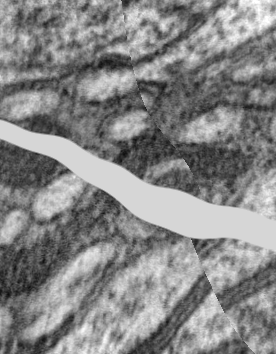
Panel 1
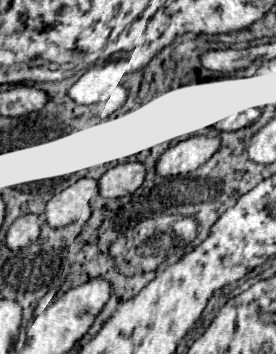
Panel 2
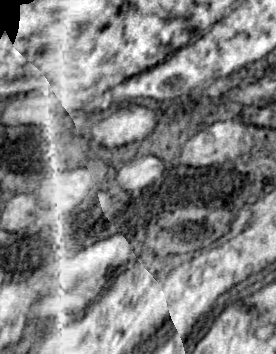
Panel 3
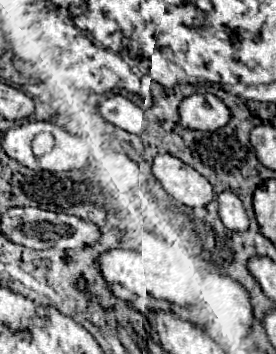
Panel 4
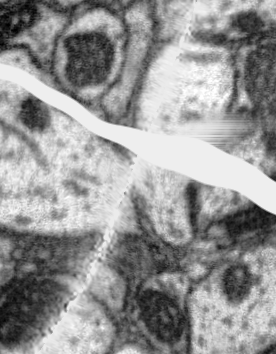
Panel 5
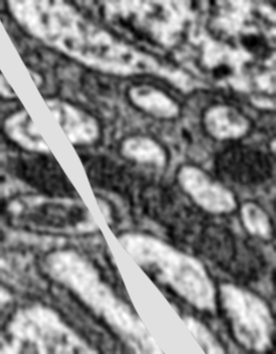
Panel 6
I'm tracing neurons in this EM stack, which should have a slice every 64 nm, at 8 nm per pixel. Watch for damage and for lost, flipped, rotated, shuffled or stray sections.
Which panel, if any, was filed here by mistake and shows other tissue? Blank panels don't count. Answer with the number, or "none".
5

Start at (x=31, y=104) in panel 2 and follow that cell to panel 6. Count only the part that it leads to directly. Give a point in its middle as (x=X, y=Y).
(x=223, y=123)

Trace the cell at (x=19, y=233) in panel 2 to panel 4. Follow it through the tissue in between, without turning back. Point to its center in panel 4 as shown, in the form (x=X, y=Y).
(x=231, y=209)

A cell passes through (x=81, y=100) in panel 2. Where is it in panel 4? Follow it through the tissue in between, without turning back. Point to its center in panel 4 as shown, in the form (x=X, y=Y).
(x=119, y=111)

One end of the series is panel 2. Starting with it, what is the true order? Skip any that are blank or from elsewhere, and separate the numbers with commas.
2, 1, 3, 6, 4

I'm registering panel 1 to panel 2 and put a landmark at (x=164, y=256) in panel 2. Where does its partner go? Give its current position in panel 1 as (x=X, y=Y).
(x=154, y=231)

